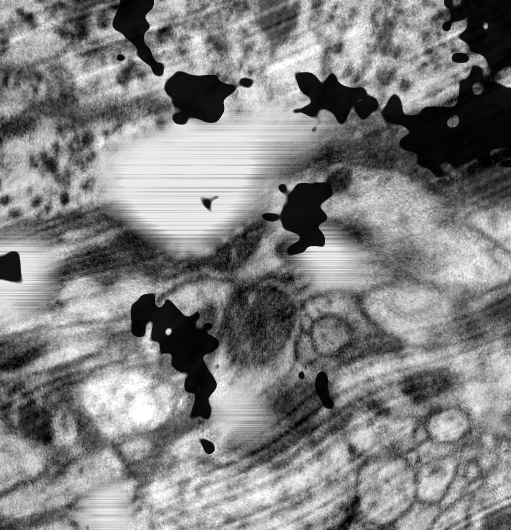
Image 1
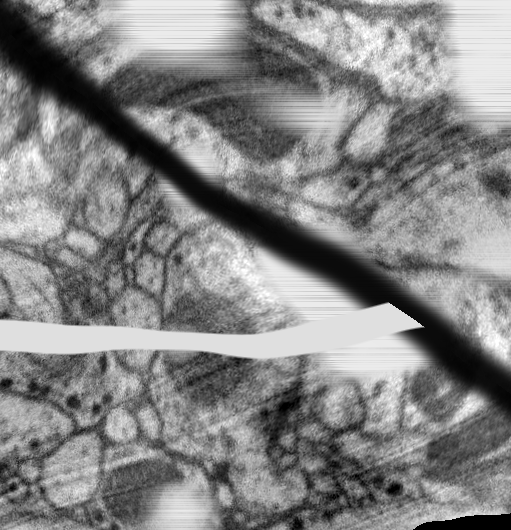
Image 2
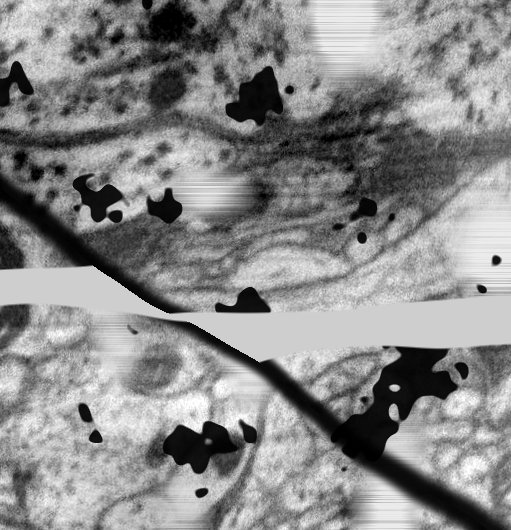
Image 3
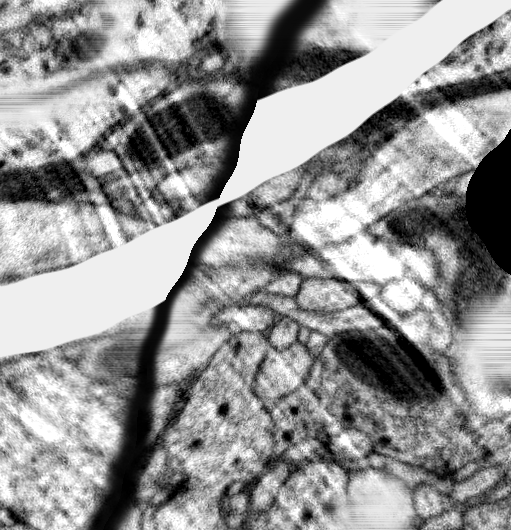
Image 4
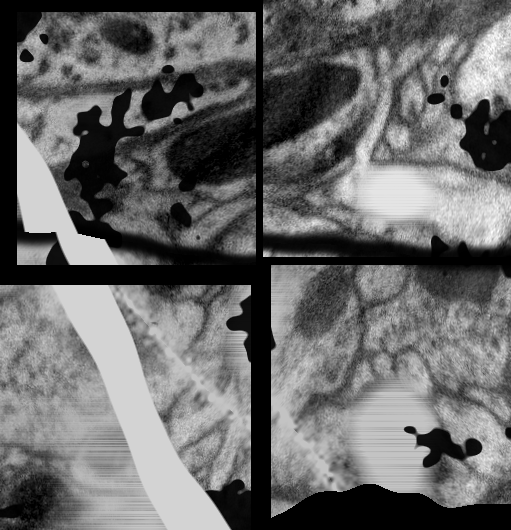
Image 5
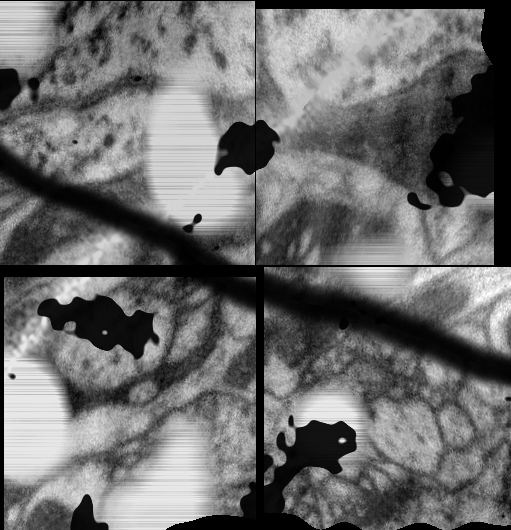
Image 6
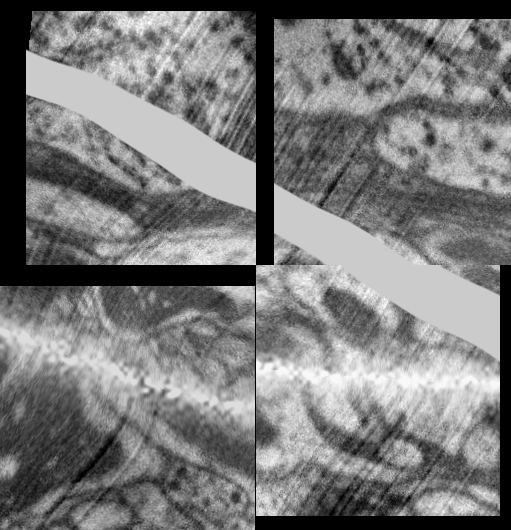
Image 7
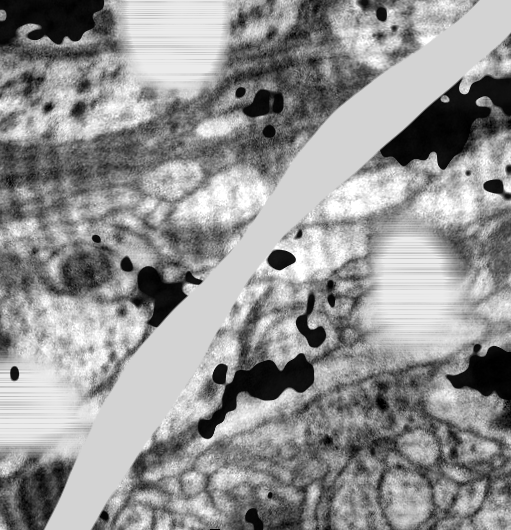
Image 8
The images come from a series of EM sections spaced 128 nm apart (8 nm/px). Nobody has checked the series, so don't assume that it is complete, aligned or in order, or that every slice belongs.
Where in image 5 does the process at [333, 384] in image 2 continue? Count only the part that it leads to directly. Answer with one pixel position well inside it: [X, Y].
[202, 452]

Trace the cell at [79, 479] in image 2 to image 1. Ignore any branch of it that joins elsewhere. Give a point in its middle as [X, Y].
[382, 493]

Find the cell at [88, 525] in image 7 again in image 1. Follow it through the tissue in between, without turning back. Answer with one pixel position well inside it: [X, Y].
[446, 426]

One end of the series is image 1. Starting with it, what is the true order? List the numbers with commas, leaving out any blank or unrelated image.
1, 6, 7, 8, 3, 4, 5, 2

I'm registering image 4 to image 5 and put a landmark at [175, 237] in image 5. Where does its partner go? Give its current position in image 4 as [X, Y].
[116, 216]

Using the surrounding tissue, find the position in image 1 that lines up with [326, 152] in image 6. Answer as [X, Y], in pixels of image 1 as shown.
[358, 162]

